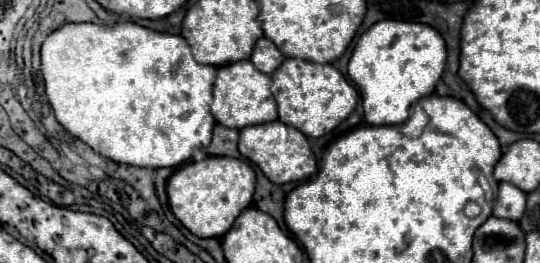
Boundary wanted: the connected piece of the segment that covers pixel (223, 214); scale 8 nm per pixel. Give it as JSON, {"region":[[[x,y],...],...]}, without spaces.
{"region":[[[207,156],[201,162],[187,162],[169,178],[167,194],[173,214],[183,226],[201,238],[221,238],[227,234],[239,212],[251,206],[255,172],[243,159]]]}

